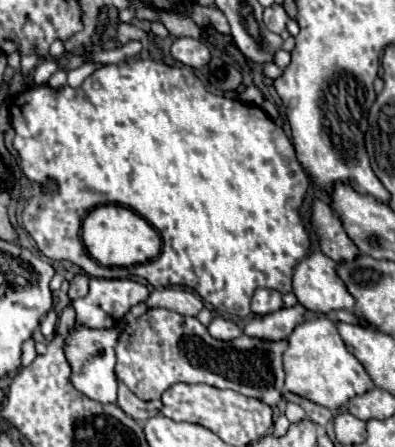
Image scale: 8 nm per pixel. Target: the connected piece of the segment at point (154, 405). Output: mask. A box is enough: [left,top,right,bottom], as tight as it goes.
[118,383,162,421]

